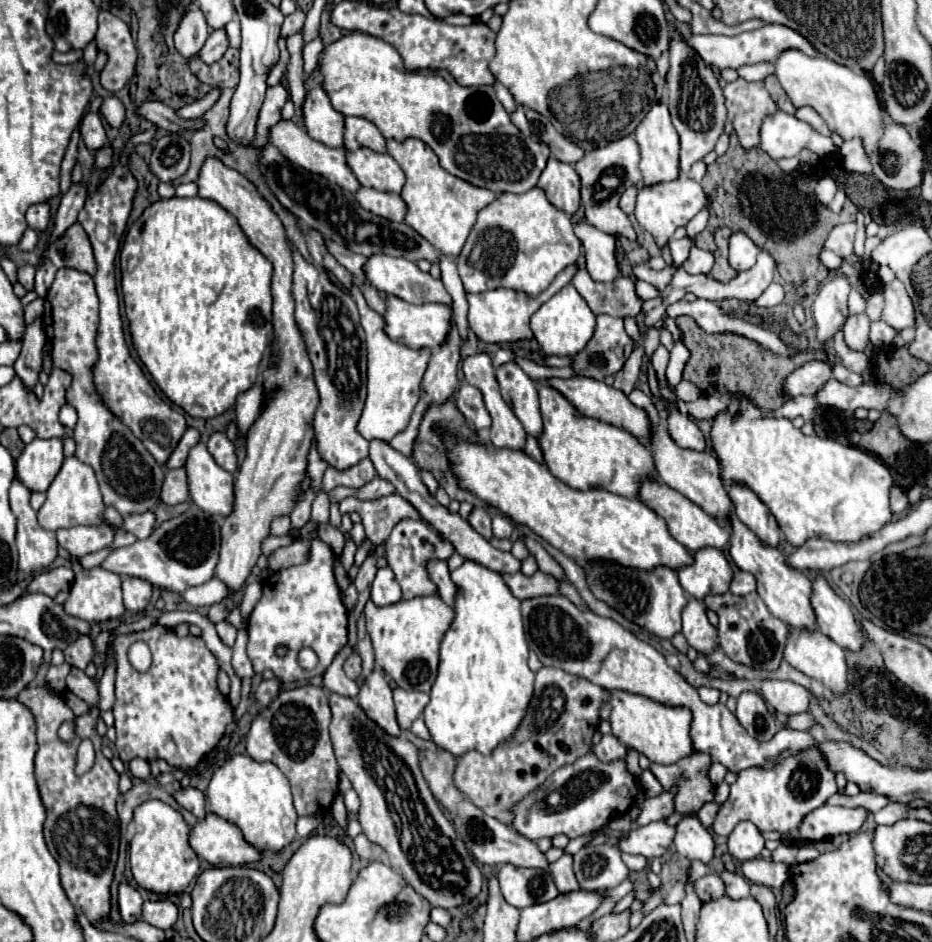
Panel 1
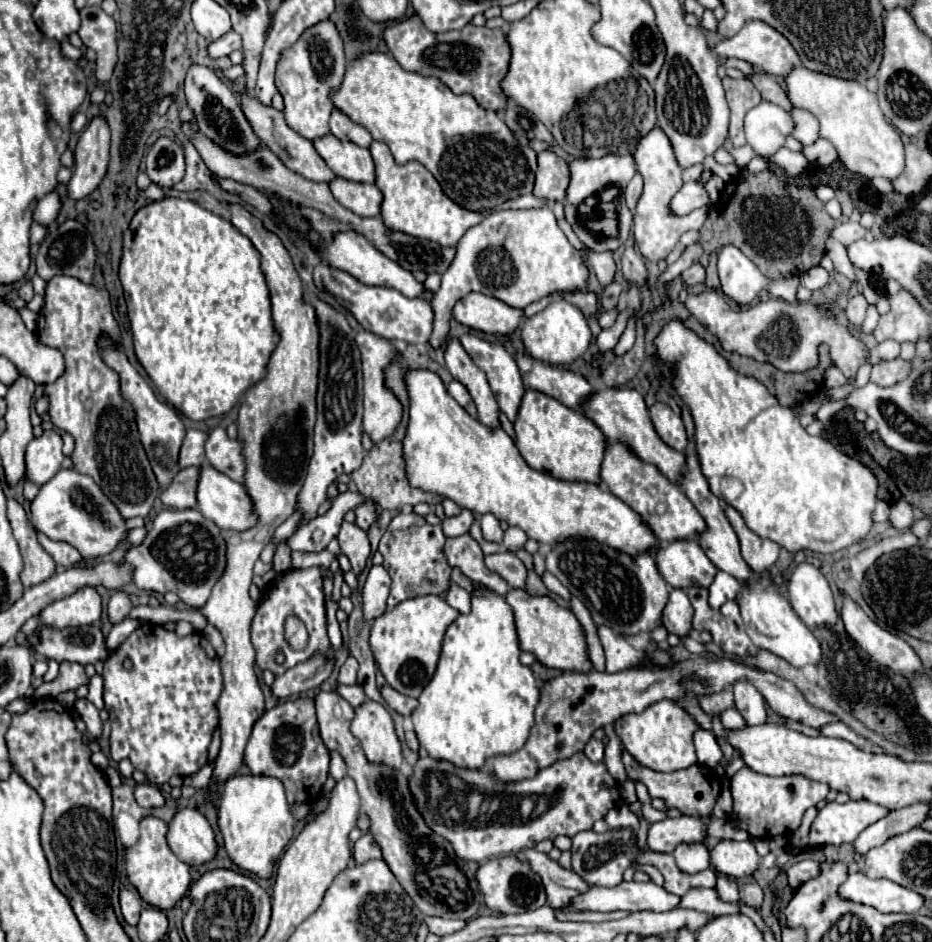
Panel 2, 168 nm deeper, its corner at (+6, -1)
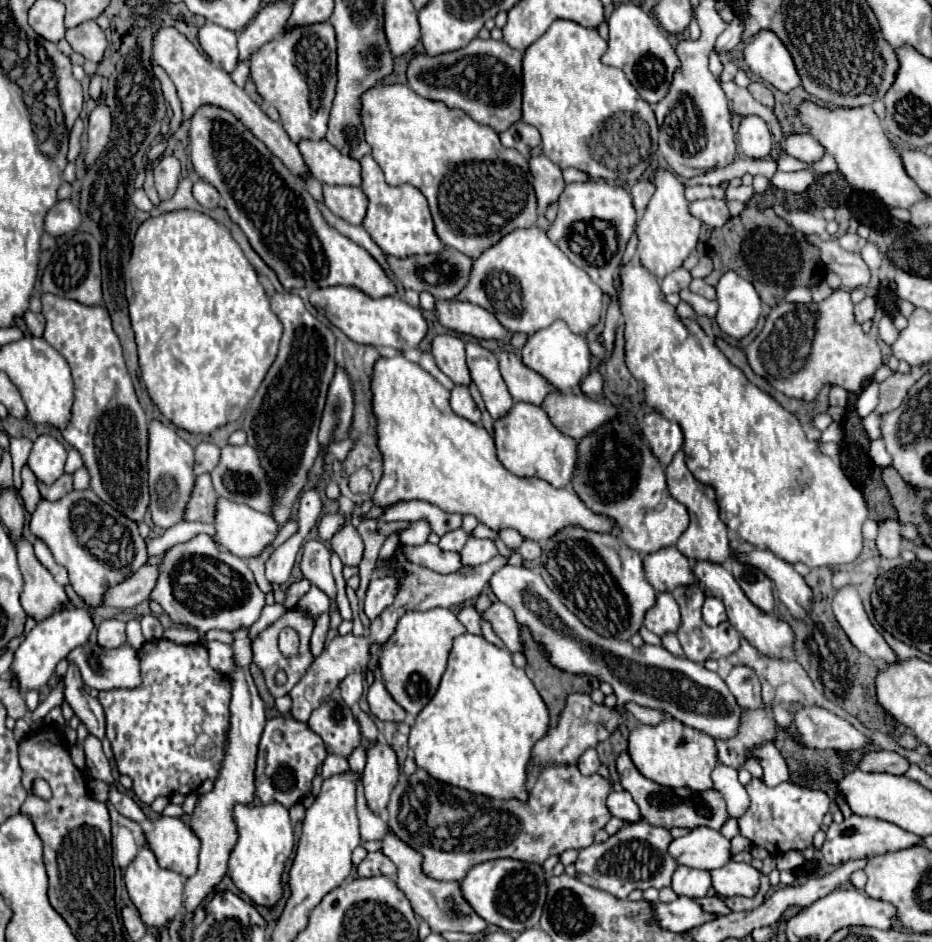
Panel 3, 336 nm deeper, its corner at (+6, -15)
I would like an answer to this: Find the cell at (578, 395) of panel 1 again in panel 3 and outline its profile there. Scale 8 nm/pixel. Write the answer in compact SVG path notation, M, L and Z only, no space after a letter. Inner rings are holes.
M500 352L498 364L508 392L516 402L528 402L538 406L548 392L554 392L554 388L540 374L526 368L522 360L516 358L512 352Z

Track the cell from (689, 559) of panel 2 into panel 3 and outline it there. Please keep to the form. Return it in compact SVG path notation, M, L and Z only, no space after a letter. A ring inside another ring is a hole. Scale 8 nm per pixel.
M674 546L644 556L644 576L656 592L672 592L676 586L694 584L690 560Z

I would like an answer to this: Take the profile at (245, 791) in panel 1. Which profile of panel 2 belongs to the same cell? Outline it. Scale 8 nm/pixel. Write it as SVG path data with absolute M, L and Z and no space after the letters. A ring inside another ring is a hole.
M234 774L220 786L218 828L232 862L260 878L268 878L276 860L294 836L294 818L286 802L284 784L264 774Z

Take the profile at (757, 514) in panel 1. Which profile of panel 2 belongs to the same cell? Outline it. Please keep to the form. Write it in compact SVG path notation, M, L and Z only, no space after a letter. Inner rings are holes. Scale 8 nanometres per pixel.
M726 506L726 516L734 528L734 532L738 534L738 540L740 540L740 548L742 548L742 556L744 560L748 562L748 566L758 574L762 576L764 572L768 572L768 568L776 562L778 558L778 552L780 552L780 546L772 540L766 540L766 538L760 538L758 534L754 534L742 514L738 514L738 510L734 510L732 506Z

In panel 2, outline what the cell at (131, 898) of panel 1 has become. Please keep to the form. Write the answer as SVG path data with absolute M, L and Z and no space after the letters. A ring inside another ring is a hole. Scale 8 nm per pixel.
M120 890L120 910L122 910L122 916L124 920L130 924L130 926L136 926L138 924L138 916L140 916L140 910L142 910L142 902L130 892L130 890Z

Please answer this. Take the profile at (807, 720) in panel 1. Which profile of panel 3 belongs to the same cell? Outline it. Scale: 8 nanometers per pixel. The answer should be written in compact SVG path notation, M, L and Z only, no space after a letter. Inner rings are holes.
M866 752L862 762L858 764L864 772L888 772L888 774L906 774L910 762L896 752Z

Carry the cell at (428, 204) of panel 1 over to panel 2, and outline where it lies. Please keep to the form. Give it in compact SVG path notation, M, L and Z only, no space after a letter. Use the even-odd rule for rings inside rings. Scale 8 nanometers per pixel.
M372 142L370 154L376 164L376 186L384 194L382 200L382 220L390 230L400 230L404 234L424 238L438 242L440 246L456 246L462 234L470 228L482 222L490 212L496 212L500 208L536 208L544 206L548 202L538 200L534 194L518 196L516 200L506 200L502 206L494 206L492 210L486 210L486 214L474 214L472 210L462 210L456 202L450 202L446 194L442 194L440 184L436 178L420 164L420 162L406 162L396 164L394 156L390 154L390 148L384 142Z

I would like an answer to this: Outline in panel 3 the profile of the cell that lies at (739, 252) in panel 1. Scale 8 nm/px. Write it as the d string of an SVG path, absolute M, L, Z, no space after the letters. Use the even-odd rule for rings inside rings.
M726 272L718 286L718 314L716 322L720 330L736 340L748 336L760 318L760 296L756 294L754 286L740 278L736 272Z

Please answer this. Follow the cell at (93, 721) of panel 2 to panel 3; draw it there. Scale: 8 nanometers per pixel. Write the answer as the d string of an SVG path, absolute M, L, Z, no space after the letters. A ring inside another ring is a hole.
M88 736L86 742L82 744L82 748L84 748L84 752L86 752L86 764L88 764L90 776L92 776L94 780L102 780L102 782L114 786L112 768L110 768L108 758L106 758L104 752L102 752L100 740L98 740L96 736Z

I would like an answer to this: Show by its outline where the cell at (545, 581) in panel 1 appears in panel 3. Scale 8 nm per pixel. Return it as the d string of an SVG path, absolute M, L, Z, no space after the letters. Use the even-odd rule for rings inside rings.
M426 542L426 544L420 544L420 546L398 546L398 550L406 556L406 560L414 562L414 564L420 564L420 566L426 566L434 572L440 572L440 574L450 574L450 572L456 572L460 570L462 562L460 562L460 554L456 552L442 552L438 546Z

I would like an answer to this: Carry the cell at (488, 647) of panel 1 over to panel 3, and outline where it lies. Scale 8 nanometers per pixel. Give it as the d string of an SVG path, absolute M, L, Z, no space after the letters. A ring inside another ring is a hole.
M462 634L454 640L448 668L440 680L440 686L424 710L416 716L410 730L408 748L414 752L418 768L424 768L436 780L464 788L474 794L482 794L496 800L528 800L528 764L534 744L548 732L548 708L542 702L538 690L522 668L512 664L508 650L496 648L482 636Z

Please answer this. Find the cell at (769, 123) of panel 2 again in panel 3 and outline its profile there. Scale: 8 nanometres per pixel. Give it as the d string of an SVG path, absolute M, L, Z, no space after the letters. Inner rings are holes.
M746 116L738 126L738 144L748 158L764 158L772 150L772 138L766 122L760 116Z

